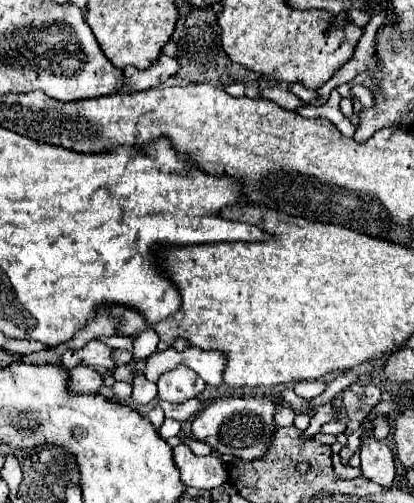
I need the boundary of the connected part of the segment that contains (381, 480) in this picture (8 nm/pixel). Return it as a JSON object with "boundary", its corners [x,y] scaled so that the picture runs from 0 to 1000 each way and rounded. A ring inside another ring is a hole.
{"boundary":[[[879,871],[874,895],[870,895],[870,930],[874,942],[884,950],[894,950],[899,958],[918,962],[918,966],[947,966],[952,962],[952,946],[957,946],[957,930],[952,930],[952,903],[947,895],[903,871]]]}

